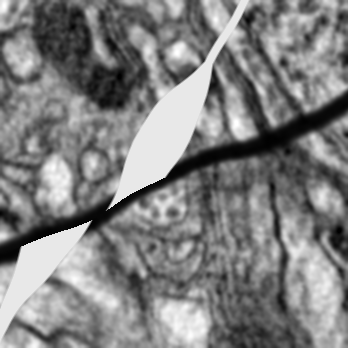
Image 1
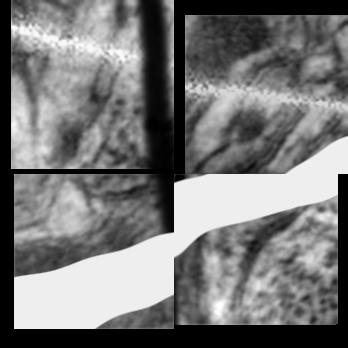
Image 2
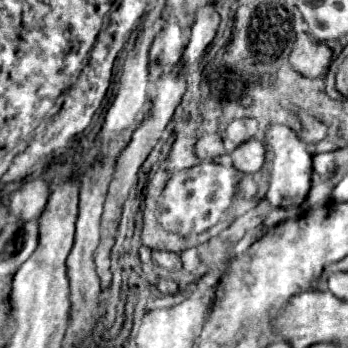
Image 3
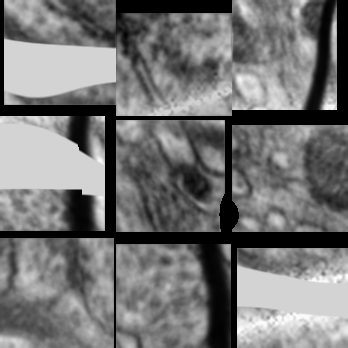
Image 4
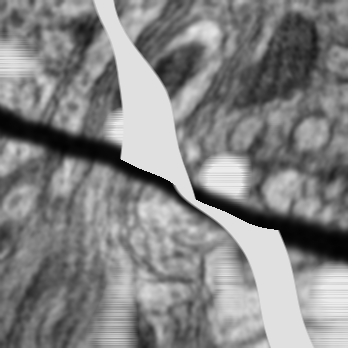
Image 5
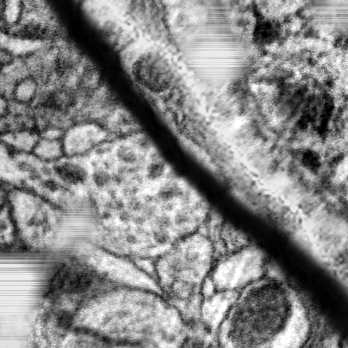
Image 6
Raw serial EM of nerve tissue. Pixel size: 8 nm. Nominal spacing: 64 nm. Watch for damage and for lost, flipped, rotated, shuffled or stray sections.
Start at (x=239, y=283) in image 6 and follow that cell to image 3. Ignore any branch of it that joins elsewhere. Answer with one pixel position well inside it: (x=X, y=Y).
(x=166, y=336)

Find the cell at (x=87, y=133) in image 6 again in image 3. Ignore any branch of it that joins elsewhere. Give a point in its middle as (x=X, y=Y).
(x=292, y=184)

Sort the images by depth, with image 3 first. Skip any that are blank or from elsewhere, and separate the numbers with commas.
3, 1, 2, 5, 4, 6

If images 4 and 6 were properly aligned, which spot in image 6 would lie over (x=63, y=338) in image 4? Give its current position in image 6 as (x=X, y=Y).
(x=67, y=286)

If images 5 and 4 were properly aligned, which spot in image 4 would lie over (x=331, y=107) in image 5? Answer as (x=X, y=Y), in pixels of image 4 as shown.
(x=292, y=214)

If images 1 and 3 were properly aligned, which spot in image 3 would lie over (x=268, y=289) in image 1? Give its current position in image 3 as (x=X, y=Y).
(x=81, y=297)

